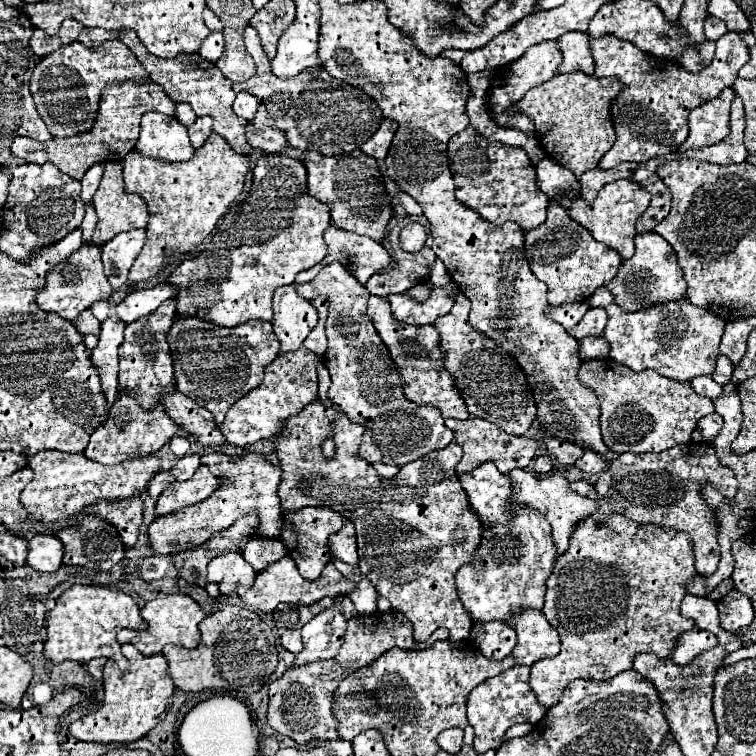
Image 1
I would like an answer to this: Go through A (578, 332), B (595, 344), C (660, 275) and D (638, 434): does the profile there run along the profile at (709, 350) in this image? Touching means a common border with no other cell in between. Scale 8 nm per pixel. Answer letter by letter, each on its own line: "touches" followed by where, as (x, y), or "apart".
A: touches (606, 315)
B: touches (608, 343)
C: touches (638, 310)
D: touches (647, 369)

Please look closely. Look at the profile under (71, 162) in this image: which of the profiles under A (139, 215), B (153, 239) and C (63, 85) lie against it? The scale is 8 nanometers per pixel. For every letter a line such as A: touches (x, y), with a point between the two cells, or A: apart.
A: touches (111, 161)
B: touches (126, 154)
C: touches (99, 107)

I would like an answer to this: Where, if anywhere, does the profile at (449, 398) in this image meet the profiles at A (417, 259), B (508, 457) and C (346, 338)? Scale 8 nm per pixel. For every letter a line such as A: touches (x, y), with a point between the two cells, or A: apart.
A: touches (378, 295)
B: touches (457, 419)
C: touches (395, 367)

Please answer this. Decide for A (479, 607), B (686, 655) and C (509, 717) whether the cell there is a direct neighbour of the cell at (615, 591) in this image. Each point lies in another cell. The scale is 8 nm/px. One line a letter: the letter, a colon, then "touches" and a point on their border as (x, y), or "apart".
A: touches (546, 584)
B: touches (678, 638)
C: touches (534, 691)

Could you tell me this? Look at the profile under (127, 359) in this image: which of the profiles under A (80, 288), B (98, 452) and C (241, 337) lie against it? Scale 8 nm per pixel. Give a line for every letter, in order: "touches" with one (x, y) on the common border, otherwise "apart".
A: apart
B: touches (137, 403)
C: touches (171, 355)

